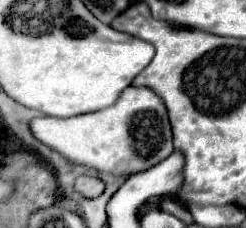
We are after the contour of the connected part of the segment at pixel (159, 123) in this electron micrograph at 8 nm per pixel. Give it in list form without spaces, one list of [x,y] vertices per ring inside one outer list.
[[[131,85],[111,107],[101,111],[67,119],[35,117],[29,127],[37,141],[61,153],[69,163],[123,177],[147,171],[173,153],[171,125],[165,105],[159,95],[147,87]]]

